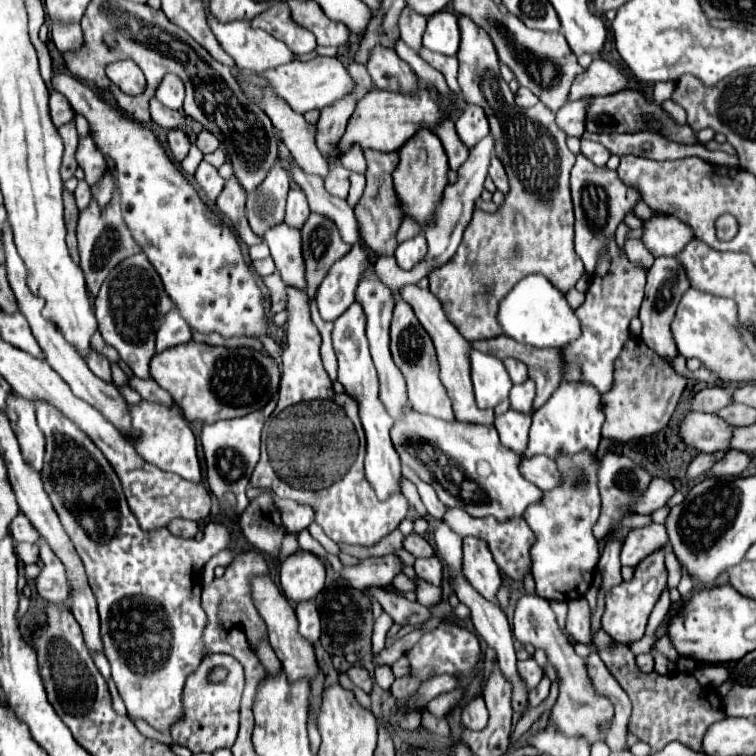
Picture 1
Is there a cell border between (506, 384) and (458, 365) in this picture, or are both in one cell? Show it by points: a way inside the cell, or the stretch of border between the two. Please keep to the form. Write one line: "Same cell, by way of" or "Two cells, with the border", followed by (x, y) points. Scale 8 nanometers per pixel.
Two cells, with the border (471, 348), (469, 352), (470, 377), (473, 383), (475, 402), (478, 404), (478, 407), (480, 407), (480, 409), (494, 409)

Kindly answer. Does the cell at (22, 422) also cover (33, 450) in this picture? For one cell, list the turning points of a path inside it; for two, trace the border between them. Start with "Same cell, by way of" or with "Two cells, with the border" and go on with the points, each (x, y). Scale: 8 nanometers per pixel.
Same cell, by way of (30, 437)

